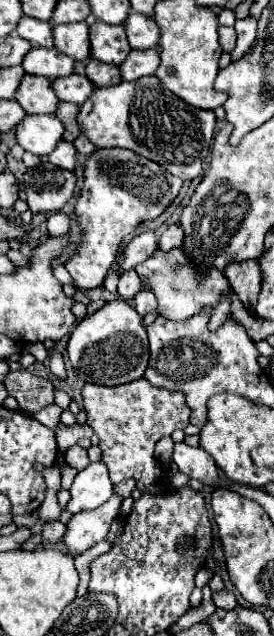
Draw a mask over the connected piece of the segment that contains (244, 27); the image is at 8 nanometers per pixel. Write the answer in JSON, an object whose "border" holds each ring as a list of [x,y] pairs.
{"border":[[[246,17],[246,19],[242,19],[242,21],[236,21],[234,27],[236,27],[238,41],[236,41],[236,47],[232,49],[230,57],[232,57],[232,61],[238,61],[238,59],[242,59],[242,57],[248,53],[250,45],[252,45],[254,39],[256,39],[256,19]]]}

